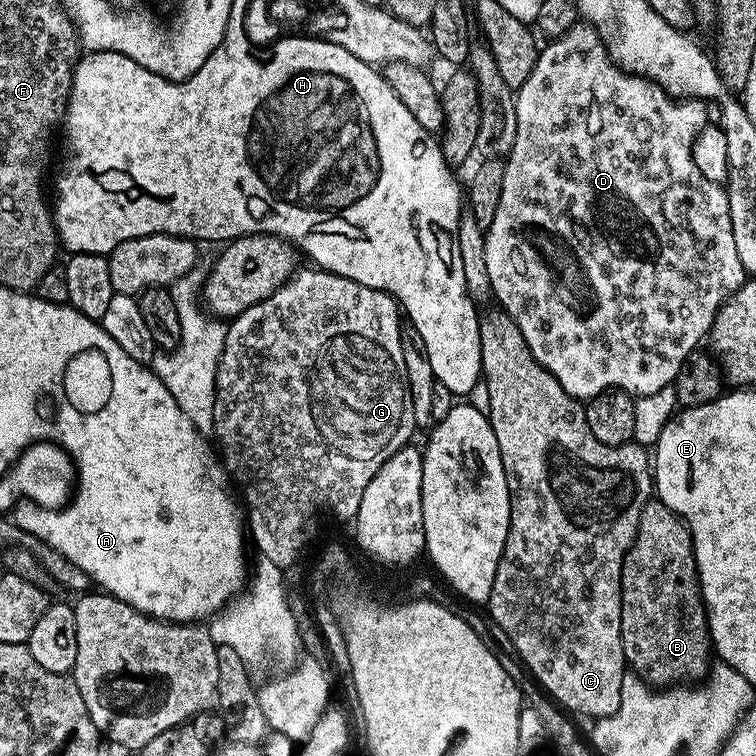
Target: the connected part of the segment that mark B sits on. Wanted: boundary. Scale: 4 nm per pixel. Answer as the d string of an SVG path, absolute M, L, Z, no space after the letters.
M659 498L649 499L638 518L636 537L628 547L622 562L620 579L622 598L622 646L627 667L645 684L659 690L681 682L692 682L709 667L714 656L712 639L708 633L708 617L700 593L700 579L696 577L696 559L692 553L692 536L684 521L668 509Z

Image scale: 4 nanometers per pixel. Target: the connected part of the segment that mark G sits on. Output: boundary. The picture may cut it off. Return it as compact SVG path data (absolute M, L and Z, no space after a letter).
M315 266L307 267L293 272L281 288L274 290L274 294L250 306L250 310L235 317L227 325L224 355L216 367L214 414L210 425L210 431L216 435L214 444L224 465L224 471L228 473L238 492L240 487L239 495L246 509L246 528L250 533L251 543L252 540L256 543L255 551L270 558L274 565L283 570L288 570L295 562L296 551L304 544L304 531L311 526L316 512L323 510L324 504L338 519L355 521L358 506L362 502L362 490L370 486L370 478L378 474L382 462L386 462L386 458L393 456L399 448L405 447L411 441L408 439L416 428L416 419L412 413L412 395L408 389L402 362L402 312L396 301L382 290L362 286L350 278L336 276L333 272L323 271Z

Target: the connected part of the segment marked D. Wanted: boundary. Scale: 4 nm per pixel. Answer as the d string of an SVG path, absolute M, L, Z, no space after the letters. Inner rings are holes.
M577 22L572 28L562 33L560 37L553 39L548 45L539 49L539 56L534 62L534 68L530 71L526 82L522 83L518 89L516 99L517 108L517 130L519 136L514 138L512 152L506 157L504 166L504 177L502 178L502 199L498 201L498 214L494 214L494 222L484 233L484 245L486 246L486 271L490 274L490 286L492 287L492 296L497 300L499 307L511 318L514 326L522 330L522 338L526 338L526 346L530 346L530 354L554 377L574 399L581 402L587 402L602 394L607 388L621 388L624 392L631 392L633 397L649 396L658 390L669 387L675 381L678 370L682 362L694 351L701 347L702 341L707 337L712 329L712 323L716 317L716 312L721 304L736 292L744 284L746 271L742 264L742 259L738 256L737 247L734 246L734 233L730 218L730 202L728 201L727 191L721 185L710 182L710 178L702 178L702 170L692 157L692 144L696 140L697 134L704 129L708 123L706 118L706 103L700 98L673 98L664 91L658 84L644 79L643 76L633 76L632 73L619 68L615 62L608 57L608 52L604 49L604 44L600 40L600 35L587 22ZM536 132L552 132L552 140L547 140L544 136L539 136Z

